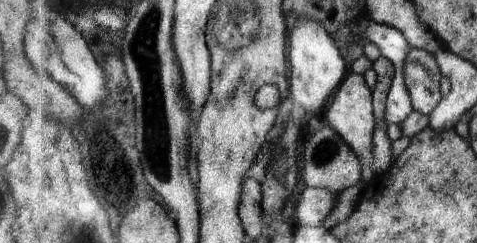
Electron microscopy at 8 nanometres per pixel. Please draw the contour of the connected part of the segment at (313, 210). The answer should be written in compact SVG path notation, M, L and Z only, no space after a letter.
M308 186L300 195L298 205L293 209L293 218L298 227L322 227L336 206L337 193L332 193L330 189L318 189Z

